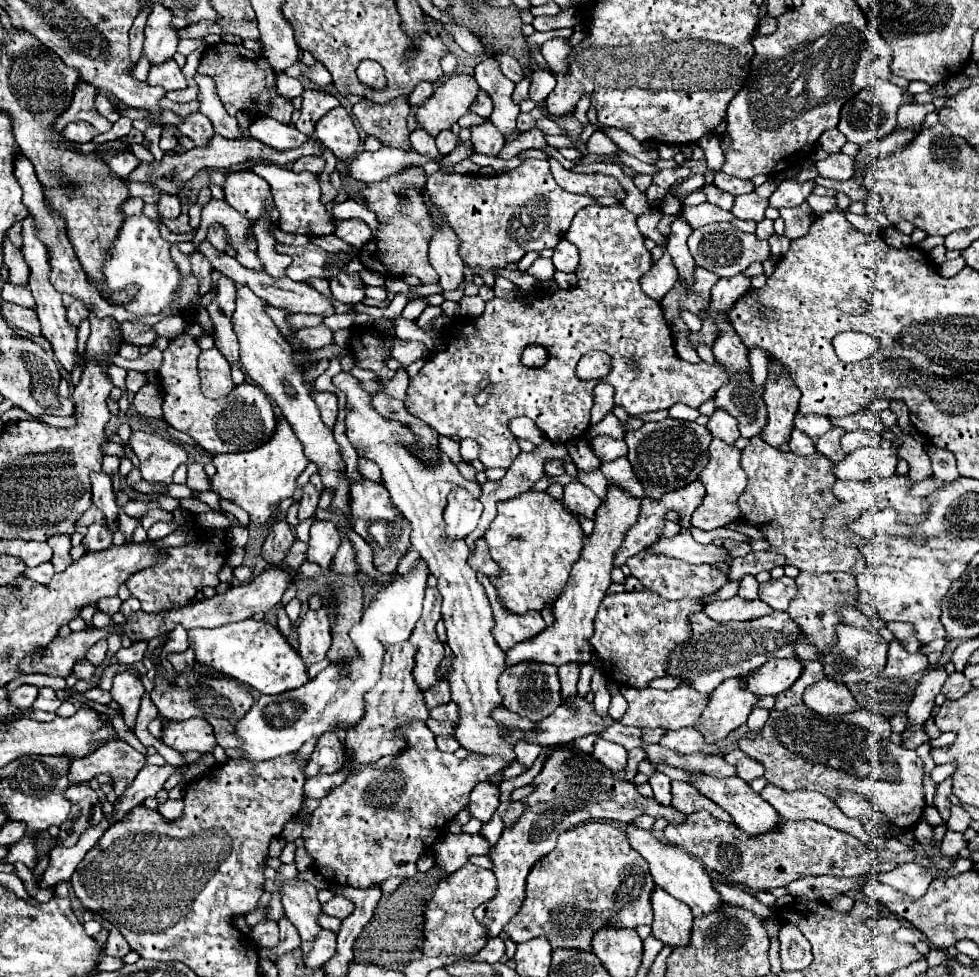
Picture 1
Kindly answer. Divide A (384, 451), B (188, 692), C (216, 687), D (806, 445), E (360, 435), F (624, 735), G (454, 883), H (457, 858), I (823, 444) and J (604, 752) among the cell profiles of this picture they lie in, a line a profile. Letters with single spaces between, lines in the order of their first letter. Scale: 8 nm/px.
A E
B C
D
F
G
H
I
J

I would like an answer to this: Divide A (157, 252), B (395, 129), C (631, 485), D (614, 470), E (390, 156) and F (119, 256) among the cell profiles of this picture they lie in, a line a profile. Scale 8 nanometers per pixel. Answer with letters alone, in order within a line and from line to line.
A F
B
C D
E

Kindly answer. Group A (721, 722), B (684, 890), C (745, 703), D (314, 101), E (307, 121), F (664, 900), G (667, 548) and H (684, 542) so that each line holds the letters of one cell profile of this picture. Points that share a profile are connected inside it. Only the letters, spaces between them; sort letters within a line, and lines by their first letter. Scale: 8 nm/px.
A C
B
D E
F
G H

